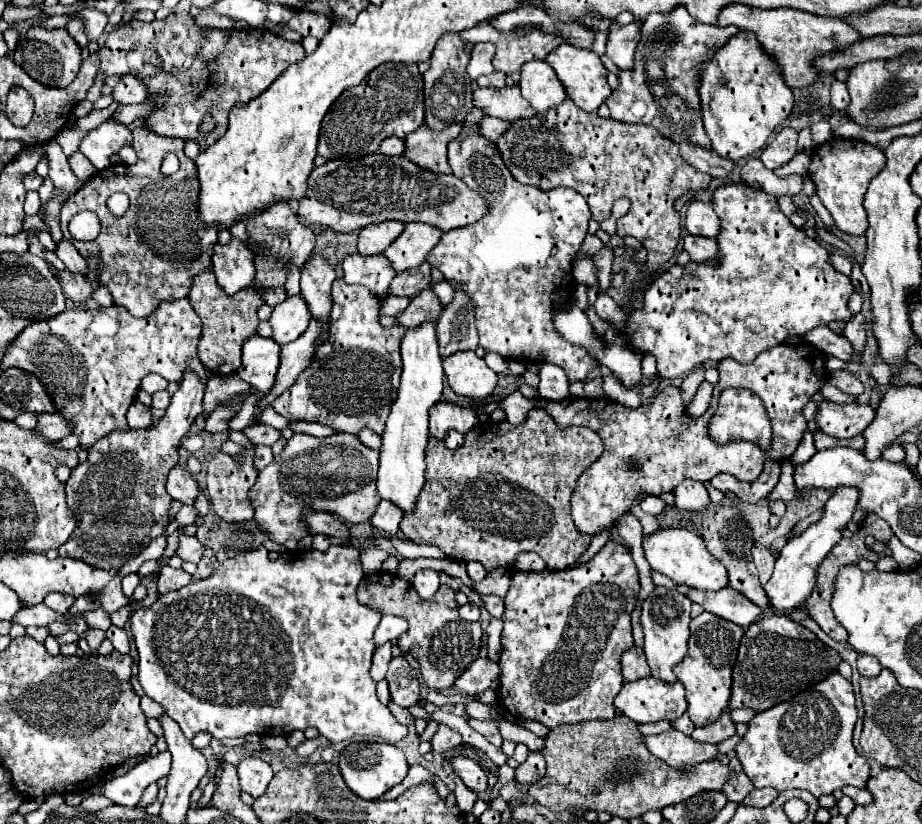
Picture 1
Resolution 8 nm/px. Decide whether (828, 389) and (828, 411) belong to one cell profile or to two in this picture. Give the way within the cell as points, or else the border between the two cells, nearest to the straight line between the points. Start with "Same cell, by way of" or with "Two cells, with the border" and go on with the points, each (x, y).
Two cells, with the border (819, 398), (828, 400), (829, 402), (836, 402), (837, 404), (858, 403)

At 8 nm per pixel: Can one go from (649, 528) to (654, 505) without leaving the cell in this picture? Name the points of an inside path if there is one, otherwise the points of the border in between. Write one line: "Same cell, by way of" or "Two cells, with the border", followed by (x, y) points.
Two cells, with the border (647, 495), (647, 497), (640, 503), (640, 506), (643, 509), (643, 512), (655, 516)

